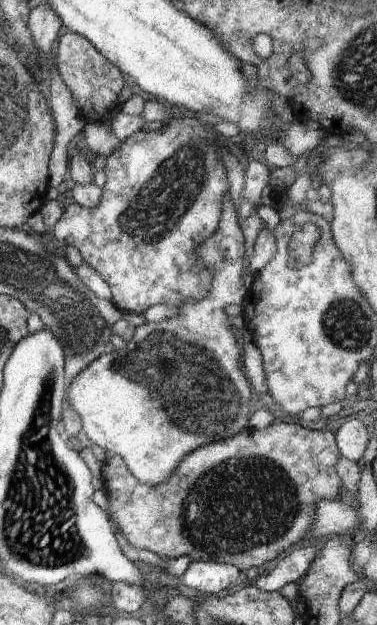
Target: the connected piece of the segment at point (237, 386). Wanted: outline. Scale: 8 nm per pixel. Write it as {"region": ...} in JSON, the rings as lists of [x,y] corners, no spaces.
{"region":[[[229,194],[224,196],[222,200],[222,216],[220,216],[220,224],[218,224],[218,230],[216,234],[206,238],[198,248],[196,248],[196,256],[198,260],[204,264],[204,268],[210,272],[210,290],[208,290],[208,296],[204,296],[202,300],[186,300],[178,306],[178,314],[170,319],[160,320],[156,323],[144,323],[141,326],[135,327],[135,333],[130,342],[127,342],[126,348],[121,350],[115,350],[114,352],[104,353],[100,355],[96,360],[92,360],[88,366],[84,366],[84,370],[69,382],[69,385],[65,388],[64,405],[67,409],[68,406],[72,406],[72,410],[80,416],[80,422],[85,434],[88,436],[92,444],[100,446],[102,450],[108,450],[108,454],[117,455],[122,458],[129,468],[130,472],[134,475],[134,478],[140,480],[147,486],[158,486],[162,482],[168,482],[168,478],[176,472],[176,468],[180,466],[180,462],[184,460],[186,454],[194,452],[196,448],[202,448],[210,442],[224,440],[230,438],[230,436],[236,436],[238,432],[242,432],[244,428],[249,428],[248,420],[253,412],[250,407],[250,396],[252,396],[252,386],[250,381],[246,378],[241,357],[243,350],[241,348],[241,341],[235,328],[230,324],[228,320],[228,314],[224,312],[224,306],[228,304],[240,304],[244,302],[246,298],[246,289],[243,287],[242,280],[244,271],[246,270],[246,259],[244,258],[244,236],[242,235],[242,228],[238,224],[238,213],[234,208],[234,202],[230,198]]]}

